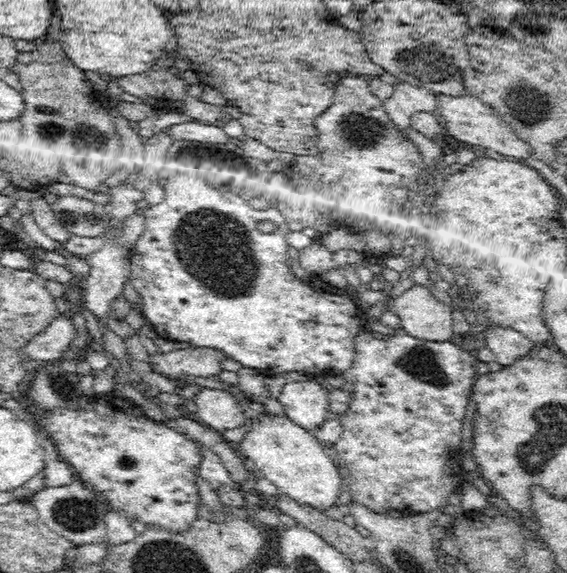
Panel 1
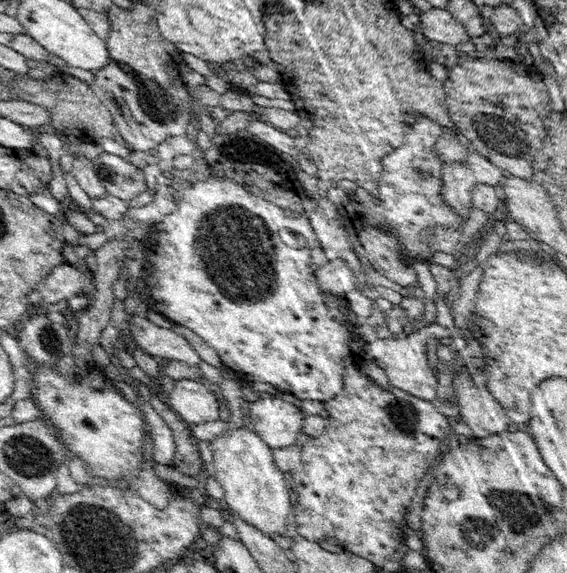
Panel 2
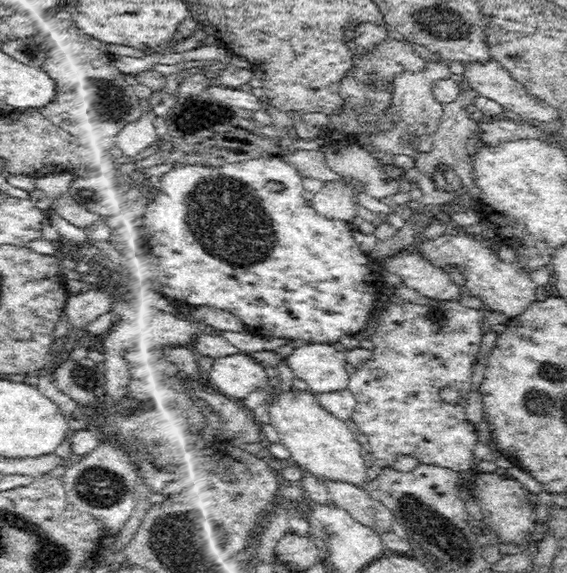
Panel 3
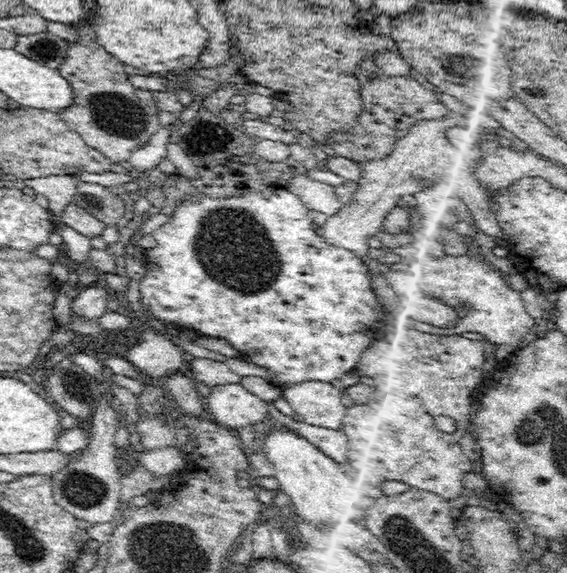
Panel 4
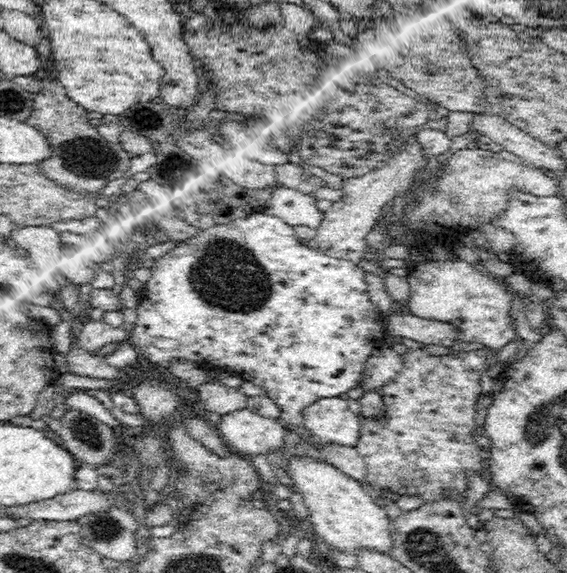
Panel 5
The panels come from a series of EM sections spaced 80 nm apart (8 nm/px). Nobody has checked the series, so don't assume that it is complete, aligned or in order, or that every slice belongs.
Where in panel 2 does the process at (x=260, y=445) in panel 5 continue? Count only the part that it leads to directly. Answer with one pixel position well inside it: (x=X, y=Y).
(x=191, y=400)

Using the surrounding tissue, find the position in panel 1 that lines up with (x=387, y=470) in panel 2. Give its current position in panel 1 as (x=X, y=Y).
(x=426, y=422)

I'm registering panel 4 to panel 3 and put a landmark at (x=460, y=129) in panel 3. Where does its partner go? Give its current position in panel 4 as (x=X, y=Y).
(x=472, y=157)

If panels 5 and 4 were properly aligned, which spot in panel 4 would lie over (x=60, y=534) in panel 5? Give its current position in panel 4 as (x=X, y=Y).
(x=40, y=490)

